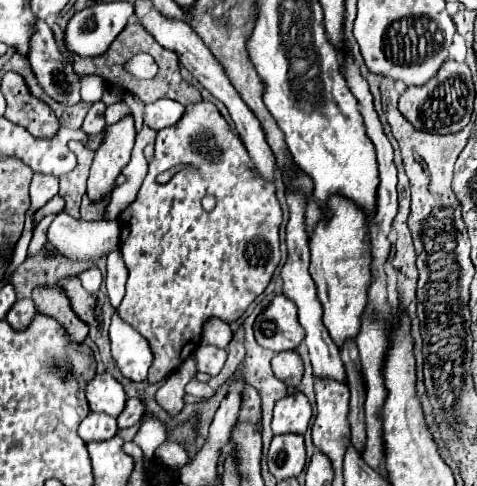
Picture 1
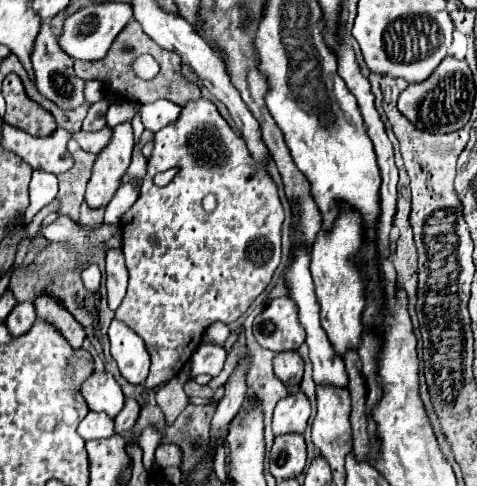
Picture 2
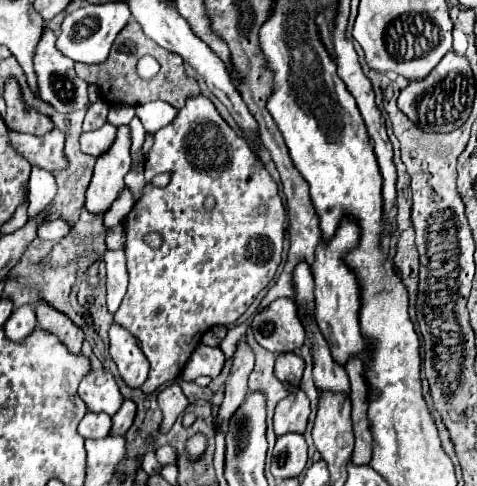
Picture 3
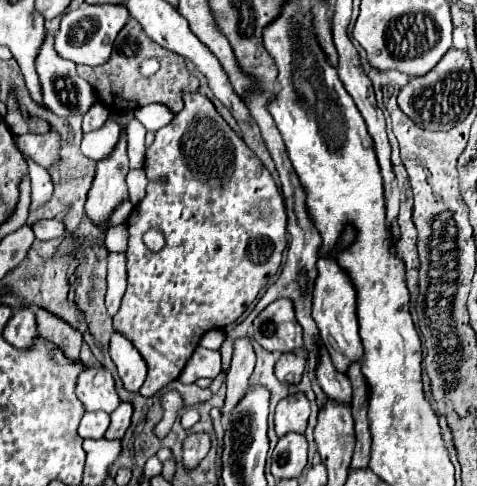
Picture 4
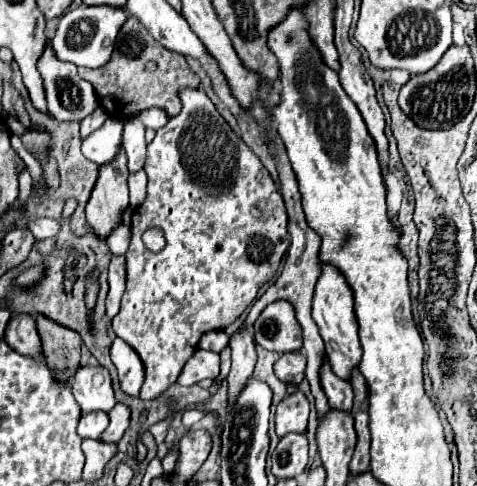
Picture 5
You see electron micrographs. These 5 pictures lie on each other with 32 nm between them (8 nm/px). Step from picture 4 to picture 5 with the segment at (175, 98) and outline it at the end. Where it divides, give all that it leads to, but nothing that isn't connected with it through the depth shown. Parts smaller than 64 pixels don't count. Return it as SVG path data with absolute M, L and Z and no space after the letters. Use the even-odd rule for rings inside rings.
M130 16L126 24L120 28L112 58L108 60L108 64L94 70L78 68L78 74L80 78L88 80L94 86L98 94L98 102L110 114L110 118L130 118L150 106L164 108L168 116L176 116L182 108L180 90L198 88L200 84L200 78L188 68L186 58L160 46L134 16ZM148 60L154 60L158 64L158 68L152 74L144 72L144 64Z

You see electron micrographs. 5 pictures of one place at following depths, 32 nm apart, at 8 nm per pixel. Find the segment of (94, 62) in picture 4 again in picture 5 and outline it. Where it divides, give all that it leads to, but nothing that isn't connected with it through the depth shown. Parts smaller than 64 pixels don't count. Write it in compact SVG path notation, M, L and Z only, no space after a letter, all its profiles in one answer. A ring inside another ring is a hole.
M80 4L76 10L68 10L58 24L56 36L52 38L52 48L60 60L72 62L76 66L88 66L88 68L100 68L100 64L106 64L110 60L116 34L120 32L124 20L126 20L124 8L108 8L108 6L86 6Z

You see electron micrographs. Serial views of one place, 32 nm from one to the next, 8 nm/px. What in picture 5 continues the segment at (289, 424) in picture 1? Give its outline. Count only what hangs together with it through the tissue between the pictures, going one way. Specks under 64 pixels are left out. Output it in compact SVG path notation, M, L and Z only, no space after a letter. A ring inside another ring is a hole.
M302 392L286 396L276 406L276 434L280 438L290 432L302 434L308 424L308 414L310 414L310 402Z

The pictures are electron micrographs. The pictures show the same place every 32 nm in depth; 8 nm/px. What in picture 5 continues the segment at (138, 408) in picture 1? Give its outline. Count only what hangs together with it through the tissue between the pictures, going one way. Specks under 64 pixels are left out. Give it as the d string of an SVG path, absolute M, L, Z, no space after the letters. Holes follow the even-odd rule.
M116 404L108 412L108 416L110 416L110 424L104 430L104 434L100 436L100 440L104 440L104 442L118 442L122 438L124 430L130 424L130 408L126 404Z

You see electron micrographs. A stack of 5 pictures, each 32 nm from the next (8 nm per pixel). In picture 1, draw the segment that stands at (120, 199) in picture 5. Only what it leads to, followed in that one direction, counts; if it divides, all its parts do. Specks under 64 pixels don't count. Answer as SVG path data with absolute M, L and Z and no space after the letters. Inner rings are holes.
M132 114L104 128L104 138L100 148L94 152L94 162L88 178L86 192L90 200L100 200L104 194L112 192L114 178L130 160L134 138L136 138L136 128Z

